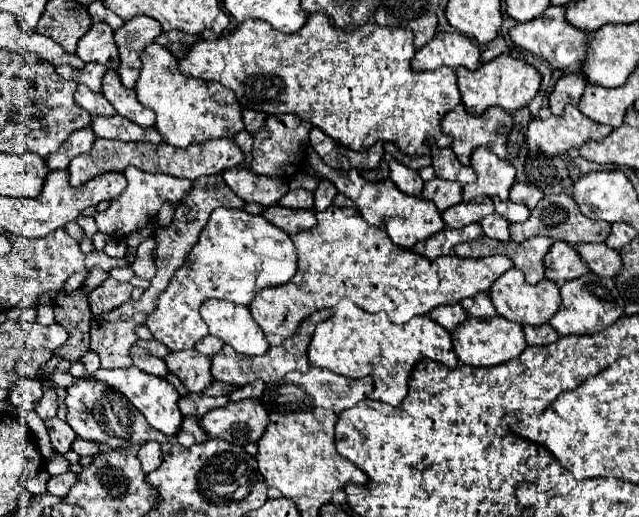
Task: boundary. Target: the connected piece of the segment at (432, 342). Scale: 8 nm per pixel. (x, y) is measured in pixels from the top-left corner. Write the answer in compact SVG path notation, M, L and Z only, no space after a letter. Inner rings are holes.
M340 300L332 310L334 314L320 322L314 330L312 342L308 346L308 362L310 366L328 368L334 374L346 378L372 376L372 400L398 406L408 394L410 370L414 370L422 358L440 360L448 368L458 366L458 356L454 354L450 332L430 316L414 316L410 322L398 326L388 320L386 312L364 312L352 300Z

